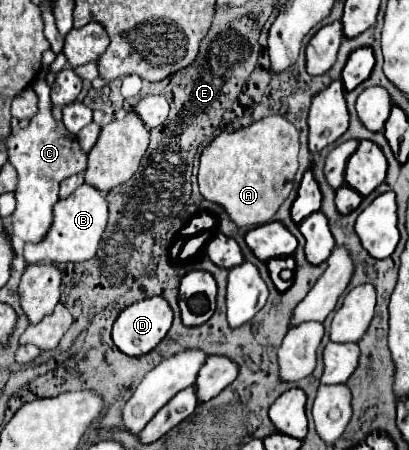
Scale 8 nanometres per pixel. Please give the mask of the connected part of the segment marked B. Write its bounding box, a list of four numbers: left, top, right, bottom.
[23,183,109,265]

